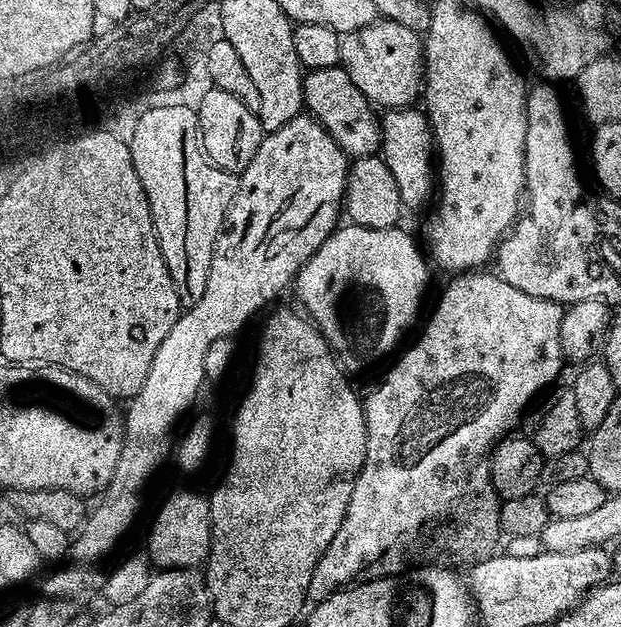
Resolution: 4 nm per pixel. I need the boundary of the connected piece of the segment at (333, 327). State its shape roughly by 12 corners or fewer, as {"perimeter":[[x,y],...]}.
{"perimeter":[[345,223],[305,260],[300,308],[346,371],[418,320],[426,254]]}

